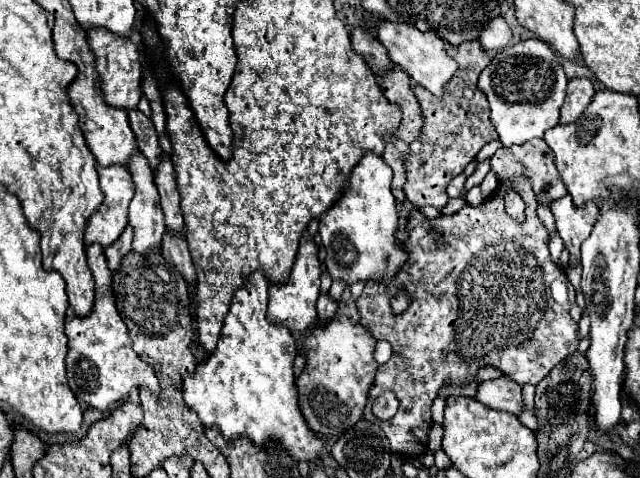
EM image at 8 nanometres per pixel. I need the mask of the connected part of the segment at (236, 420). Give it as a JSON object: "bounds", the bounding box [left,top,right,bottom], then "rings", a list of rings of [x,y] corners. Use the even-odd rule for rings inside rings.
{"bounds":[183,269,323,461],"rings":[[[257,269],[247,277],[245,285],[233,293],[215,353],[211,353],[207,361],[199,363],[193,373],[183,375],[183,399],[199,415],[205,427],[219,427],[225,439],[245,435],[259,445],[267,439],[277,439],[297,461],[315,461],[323,443],[307,429],[307,423],[299,413],[299,399],[293,377],[293,361],[297,355],[295,339],[285,325],[267,321],[267,289],[269,279],[261,269]]]}

